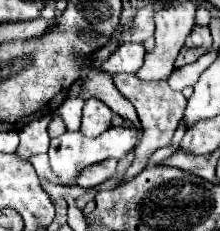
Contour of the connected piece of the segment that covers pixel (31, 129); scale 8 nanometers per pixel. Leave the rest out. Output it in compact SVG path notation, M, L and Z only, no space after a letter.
M50 116L38 118L38 120L30 122L30 126L24 126L20 130L20 146L18 146L16 154L22 160L28 160L34 154L48 152L48 132L46 132L48 122L50 122Z

